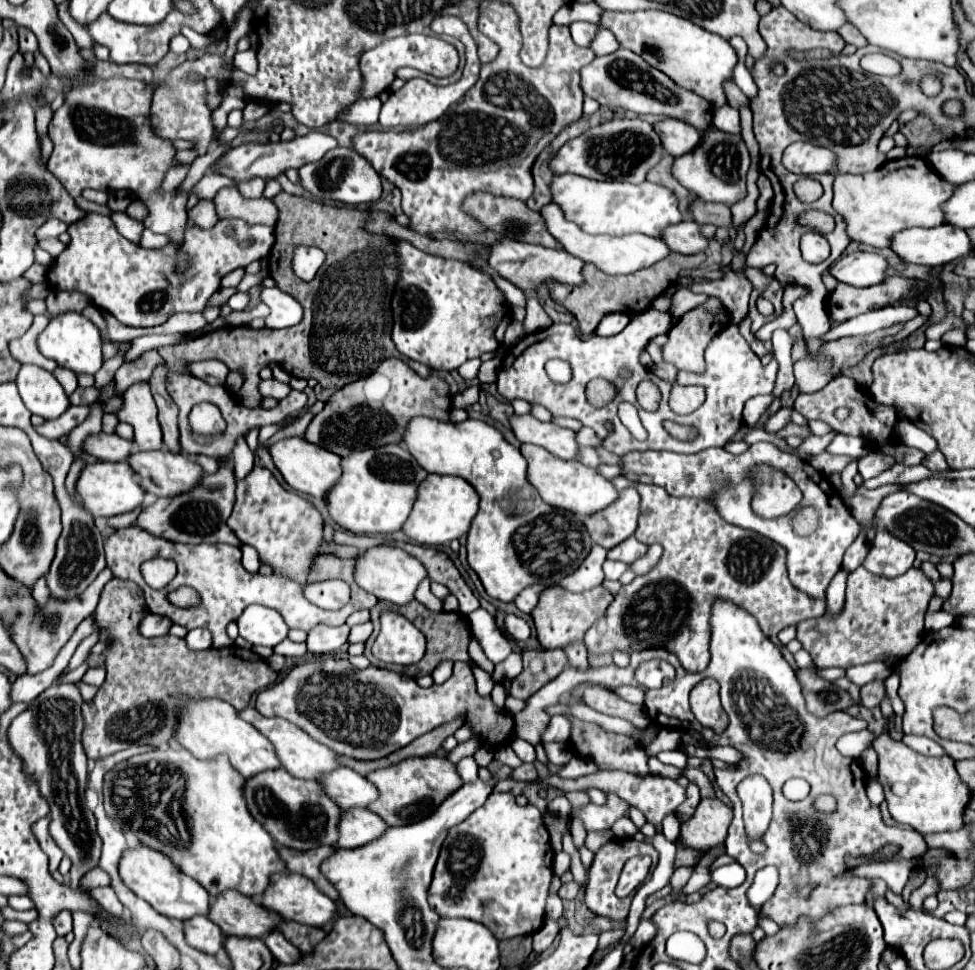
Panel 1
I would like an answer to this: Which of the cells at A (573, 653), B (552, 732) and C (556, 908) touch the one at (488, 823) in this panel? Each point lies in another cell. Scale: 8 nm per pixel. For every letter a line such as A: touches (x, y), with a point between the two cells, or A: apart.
A: apart
B: apart
C: touches (548, 895)

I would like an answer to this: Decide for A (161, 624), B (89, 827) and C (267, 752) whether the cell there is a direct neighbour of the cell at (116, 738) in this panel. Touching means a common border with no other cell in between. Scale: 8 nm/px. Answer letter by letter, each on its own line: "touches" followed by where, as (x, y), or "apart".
A: touches (145, 636)
B: touches (82, 731)
C: touches (202, 699)

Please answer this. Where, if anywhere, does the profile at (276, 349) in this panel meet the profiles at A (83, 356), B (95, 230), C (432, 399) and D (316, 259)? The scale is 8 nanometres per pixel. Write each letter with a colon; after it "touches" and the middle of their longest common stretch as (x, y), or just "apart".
A: apart
B: touches (273, 242)
C: touches (370, 373)
D: touches (314, 275)

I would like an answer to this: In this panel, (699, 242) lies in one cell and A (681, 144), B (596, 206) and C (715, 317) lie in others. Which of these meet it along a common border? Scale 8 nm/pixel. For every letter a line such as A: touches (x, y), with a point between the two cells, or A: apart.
A: apart
B: touches (672, 225)
C: apart

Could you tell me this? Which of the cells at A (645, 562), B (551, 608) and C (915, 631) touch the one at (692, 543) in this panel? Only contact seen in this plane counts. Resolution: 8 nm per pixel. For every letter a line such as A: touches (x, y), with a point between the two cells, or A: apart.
A: touches (659, 560)
B: touches (599, 618)
C: touches (809, 618)

